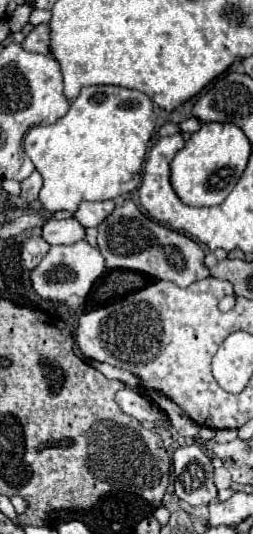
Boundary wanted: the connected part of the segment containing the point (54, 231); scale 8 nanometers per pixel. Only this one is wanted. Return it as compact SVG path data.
M54 219L42 227L42 237L50 245L72 245L86 239L86 229L76 219Z

